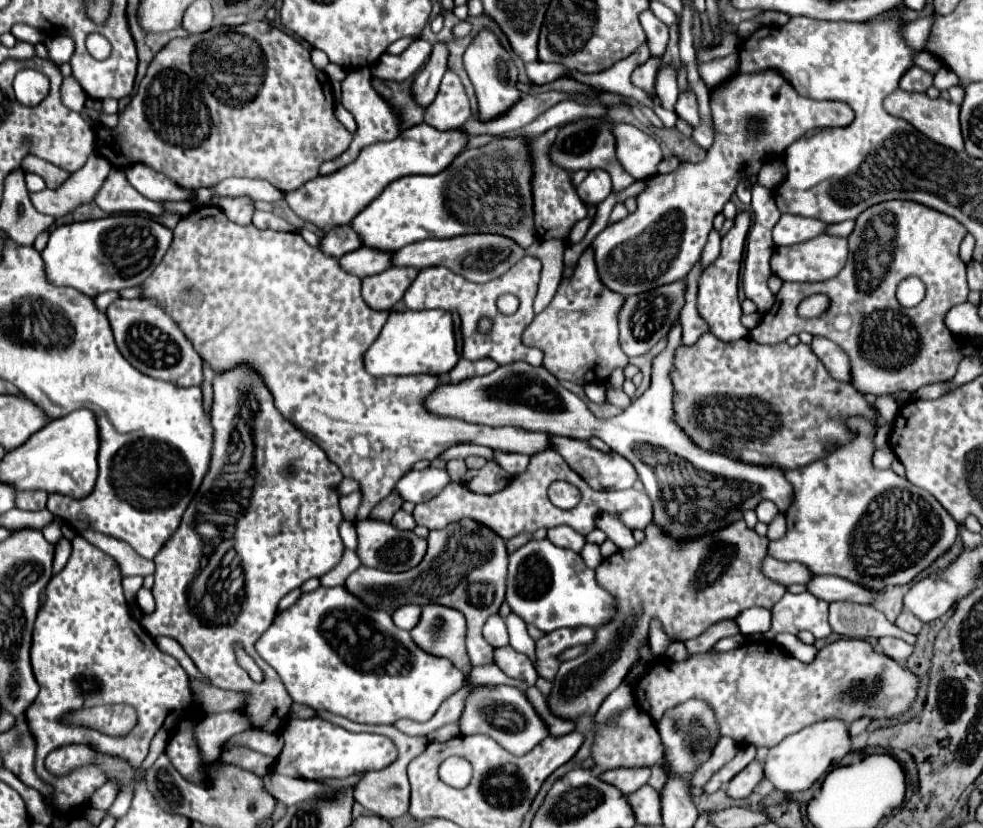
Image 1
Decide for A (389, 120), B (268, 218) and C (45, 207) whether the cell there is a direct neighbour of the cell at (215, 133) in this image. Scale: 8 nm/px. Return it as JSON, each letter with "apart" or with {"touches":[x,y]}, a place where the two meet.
{"A":{"touches":[336,157]},"B":"apart","C":{"touches":[103,157]}}

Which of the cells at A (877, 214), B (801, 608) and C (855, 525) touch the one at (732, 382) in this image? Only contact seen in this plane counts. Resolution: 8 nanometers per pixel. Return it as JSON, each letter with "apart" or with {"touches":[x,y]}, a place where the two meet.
{"A":{"touches":[765,344]},"B":"apart","C":{"touches":[836,445]}}

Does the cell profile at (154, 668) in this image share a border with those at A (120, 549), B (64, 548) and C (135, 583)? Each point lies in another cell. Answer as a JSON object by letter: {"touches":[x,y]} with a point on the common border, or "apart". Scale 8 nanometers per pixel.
{"A":{"touches":[103,551]},"B":{"touches":[67,560]},"C":{"touches":[124,593]}}

